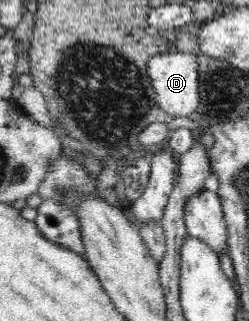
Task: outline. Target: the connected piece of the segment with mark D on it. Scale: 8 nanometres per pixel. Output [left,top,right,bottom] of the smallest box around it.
[147,53,199,117]

